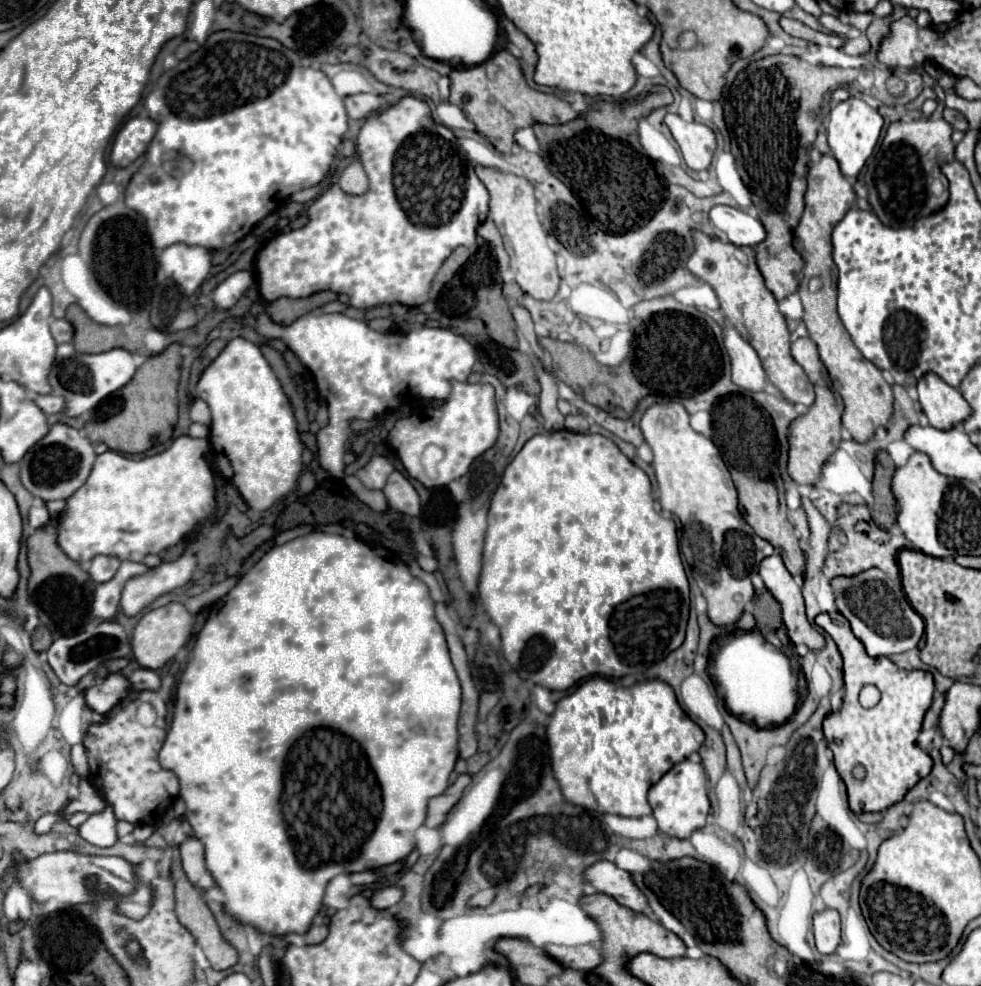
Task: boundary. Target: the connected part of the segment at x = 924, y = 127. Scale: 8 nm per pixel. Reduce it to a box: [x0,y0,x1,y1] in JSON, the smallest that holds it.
[864,120,954,228]

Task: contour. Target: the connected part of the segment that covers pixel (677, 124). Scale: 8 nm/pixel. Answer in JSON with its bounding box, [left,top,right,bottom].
[664,114,716,170]

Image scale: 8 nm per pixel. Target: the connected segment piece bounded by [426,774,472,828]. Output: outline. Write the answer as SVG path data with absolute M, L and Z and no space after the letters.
M460 774L456 778L456 782L452 786L448 786L448 790L436 798L430 800L430 808L428 808L428 818L426 818L426 826L430 828L438 828L444 820L446 814L452 810L452 806L460 800L464 788L472 782L470 774Z

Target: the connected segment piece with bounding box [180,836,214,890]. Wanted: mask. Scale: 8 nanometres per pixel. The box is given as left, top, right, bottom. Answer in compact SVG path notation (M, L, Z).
M188 836L180 844L180 854L182 854L182 866L184 866L188 880L202 890L210 888L214 884L214 880L204 866L204 846L202 846L202 842L196 836Z

